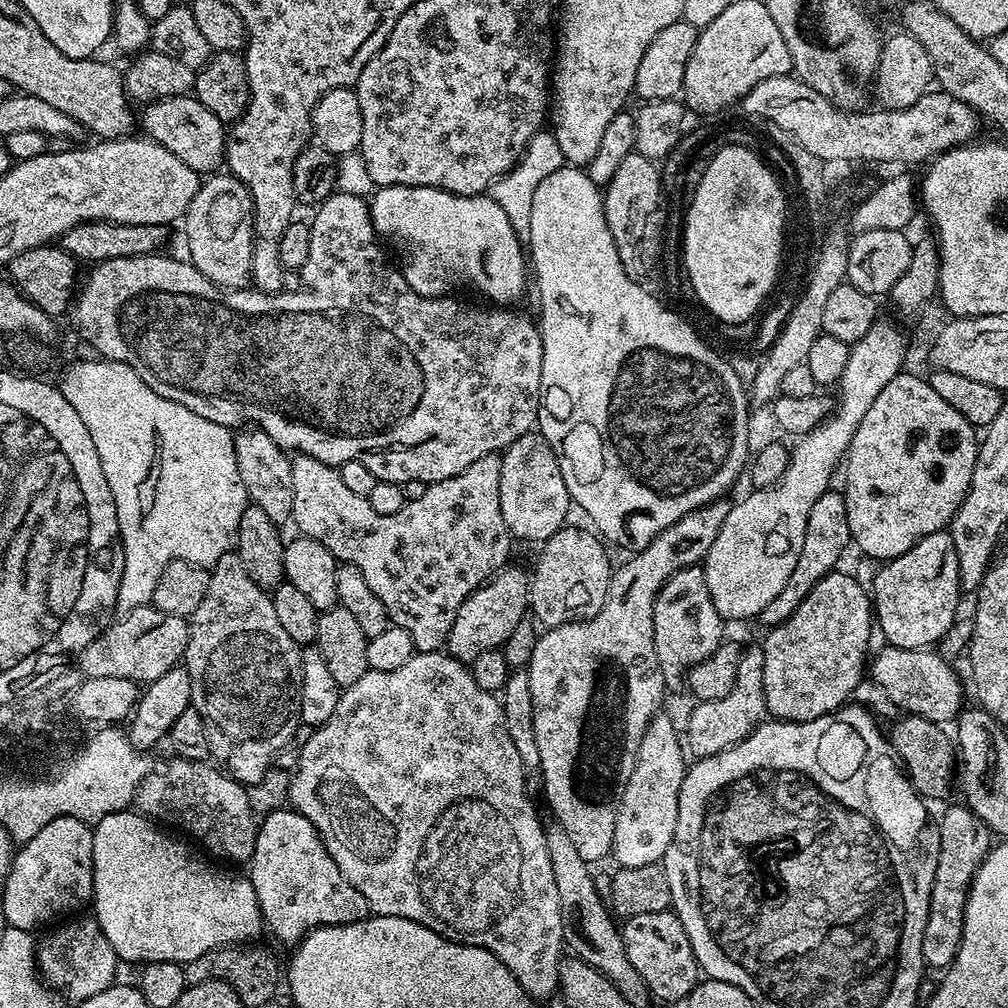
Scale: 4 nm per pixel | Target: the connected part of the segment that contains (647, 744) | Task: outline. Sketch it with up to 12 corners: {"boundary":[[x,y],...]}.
{"boundary":[[653,716],[624,787],[611,859],[663,861],[686,748]]}

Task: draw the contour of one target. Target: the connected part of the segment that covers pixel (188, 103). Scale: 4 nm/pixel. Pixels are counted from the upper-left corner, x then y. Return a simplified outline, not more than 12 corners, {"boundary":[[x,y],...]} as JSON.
{"boundary":[[195,95],[143,105],[143,135],[212,174],[226,125]]}

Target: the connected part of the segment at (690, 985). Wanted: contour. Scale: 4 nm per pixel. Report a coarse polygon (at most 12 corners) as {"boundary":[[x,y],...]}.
{"boundary":[[675,911],[629,916],[626,958],[649,993],[687,1001],[702,973]]}

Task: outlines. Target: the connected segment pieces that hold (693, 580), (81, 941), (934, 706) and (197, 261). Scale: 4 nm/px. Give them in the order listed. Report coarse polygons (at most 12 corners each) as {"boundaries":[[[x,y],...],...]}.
{"boundaries":[[[703,567],[683,568],[654,602],[665,689],[726,639]],[[95,918],[57,923],[34,948],[65,1001],[117,983],[118,957]],[[884,646],[870,680],[904,714],[941,726],[965,707],[936,653]],[[212,174],[184,211],[187,259],[210,282],[252,284],[252,199]]]}

